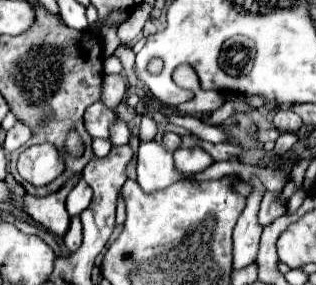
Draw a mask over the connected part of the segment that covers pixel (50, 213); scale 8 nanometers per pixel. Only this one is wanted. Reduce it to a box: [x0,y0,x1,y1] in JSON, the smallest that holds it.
[23,176,79,236]

